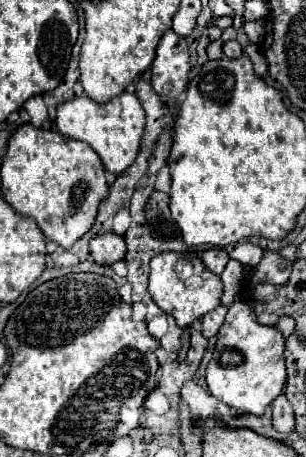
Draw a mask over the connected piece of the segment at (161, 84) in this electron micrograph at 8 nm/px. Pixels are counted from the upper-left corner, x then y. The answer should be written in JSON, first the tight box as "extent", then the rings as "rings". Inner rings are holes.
{"extent":[152,30,188,98],"rings":[[[168,30],[158,48],[156,48],[156,58],[152,62],[152,88],[156,90],[158,96],[166,98],[176,98],[178,94],[184,92],[186,82],[188,82],[188,46],[182,36],[178,36],[174,30]]]}

